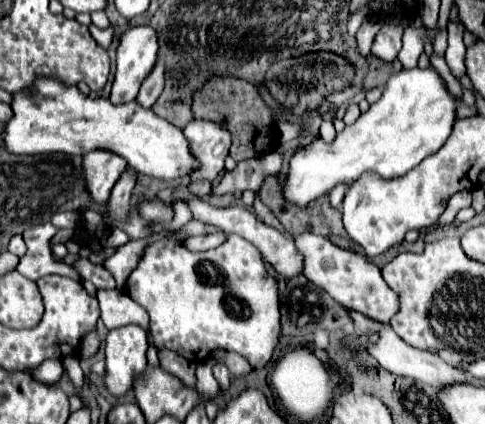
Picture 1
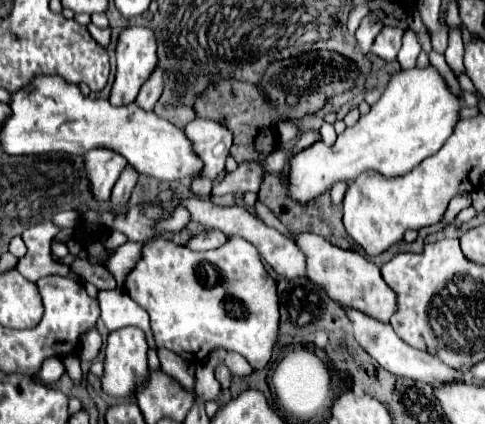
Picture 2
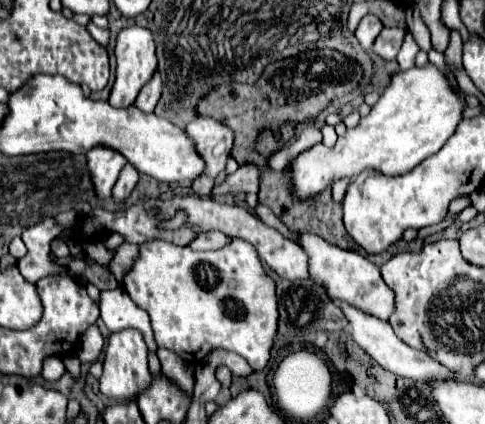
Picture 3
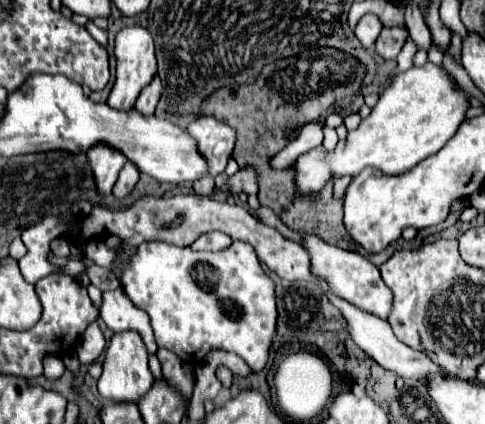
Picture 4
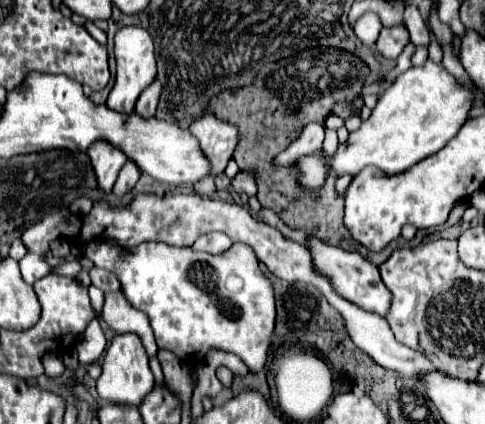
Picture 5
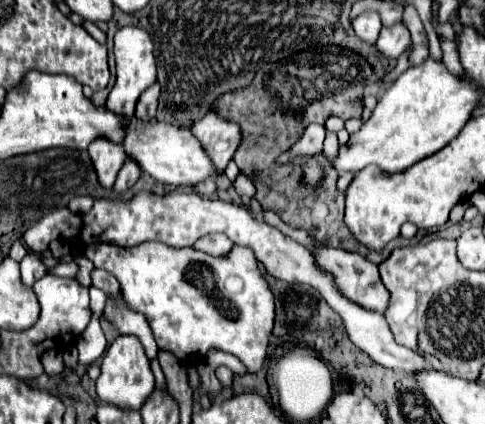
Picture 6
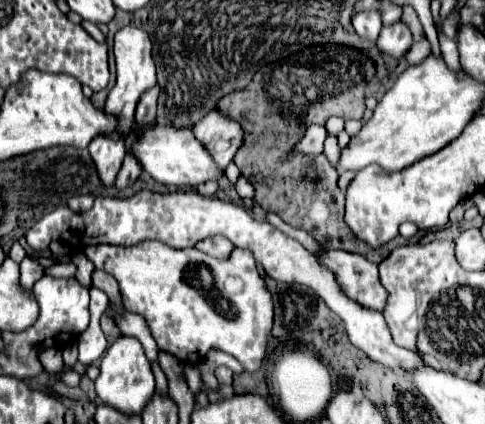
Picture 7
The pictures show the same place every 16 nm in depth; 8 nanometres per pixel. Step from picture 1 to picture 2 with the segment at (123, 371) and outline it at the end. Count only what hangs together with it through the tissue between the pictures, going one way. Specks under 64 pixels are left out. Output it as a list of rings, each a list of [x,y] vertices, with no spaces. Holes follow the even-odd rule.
[[[122,328],[122,330],[110,332],[108,342],[106,342],[104,374],[101,377],[102,392],[112,396],[112,398],[134,396],[137,387],[140,388],[140,386],[144,386],[148,382],[147,352],[148,345],[142,330],[138,330],[138,328]]]

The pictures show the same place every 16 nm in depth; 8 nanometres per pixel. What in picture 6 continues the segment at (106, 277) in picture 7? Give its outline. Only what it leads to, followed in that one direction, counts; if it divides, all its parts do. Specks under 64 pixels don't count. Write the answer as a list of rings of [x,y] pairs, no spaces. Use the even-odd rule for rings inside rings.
[[[98,268],[92,270],[92,286],[100,288],[100,290],[104,290],[106,294],[112,294],[112,296],[116,296],[118,290],[120,290],[118,280],[116,280],[110,272],[106,272],[106,270],[98,270]]]

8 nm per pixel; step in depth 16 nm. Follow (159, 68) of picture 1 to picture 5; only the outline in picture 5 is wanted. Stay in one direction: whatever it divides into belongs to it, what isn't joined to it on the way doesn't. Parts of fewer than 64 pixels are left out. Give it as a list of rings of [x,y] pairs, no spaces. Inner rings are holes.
[[[156,80],[154,84],[150,84],[150,86],[140,94],[140,98],[138,98],[138,102],[136,102],[136,112],[138,112],[138,116],[150,118],[150,116],[156,114],[156,104],[158,104],[158,98],[160,98],[160,90],[162,90],[162,86],[160,86],[160,82]]]

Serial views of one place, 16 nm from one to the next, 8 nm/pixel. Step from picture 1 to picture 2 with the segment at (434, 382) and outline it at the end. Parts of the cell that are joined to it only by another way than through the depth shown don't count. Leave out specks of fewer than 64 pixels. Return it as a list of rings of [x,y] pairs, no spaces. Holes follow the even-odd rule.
[[[340,304],[342,310],[346,312],[348,320],[352,322],[352,328],[354,328],[354,338],[356,342],[382,366],[386,368],[388,372],[392,374],[398,374],[398,376],[404,376],[404,378],[412,378],[412,380],[420,380],[420,382],[426,382],[426,384],[438,384],[440,380],[462,380],[460,372],[452,372],[452,368],[444,368],[444,364],[440,364],[440,360],[436,360],[434,356],[428,356],[428,352],[424,350],[416,350],[416,348],[410,348],[408,344],[404,344],[392,330],[392,326],[388,322],[380,322],[356,308],[350,308],[346,304]]]

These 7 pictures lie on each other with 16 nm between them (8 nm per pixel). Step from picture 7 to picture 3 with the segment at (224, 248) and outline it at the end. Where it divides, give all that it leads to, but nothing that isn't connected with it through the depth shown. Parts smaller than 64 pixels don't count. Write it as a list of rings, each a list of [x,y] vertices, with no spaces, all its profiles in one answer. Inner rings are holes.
[[[206,232],[206,234],[200,234],[192,244],[190,248],[192,250],[218,250],[218,248],[224,248],[224,244],[228,244],[228,236],[224,236],[222,232]]]

